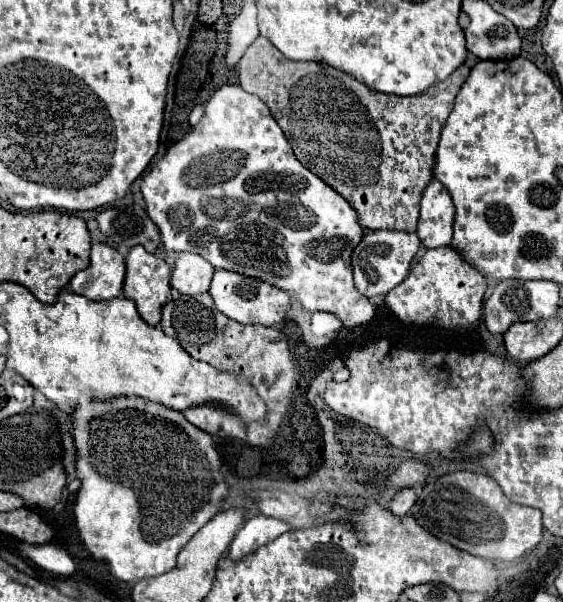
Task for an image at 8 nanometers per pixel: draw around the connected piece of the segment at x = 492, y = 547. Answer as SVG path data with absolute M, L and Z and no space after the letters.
M455 471L429 481L411 507L411 515L425 531L441 541L493 561L513 561L543 539L541 511L511 503L495 479L485 473Z

